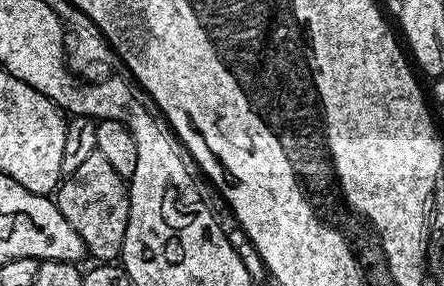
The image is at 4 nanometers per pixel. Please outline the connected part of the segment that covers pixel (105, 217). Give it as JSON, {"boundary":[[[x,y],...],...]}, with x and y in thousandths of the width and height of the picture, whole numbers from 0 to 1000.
{"boundary":[[[209,535],[176,577],[167,608],[151,615],[149,633],[133,643],[131,664],[122,682],[126,727],[158,773],[158,790],[167,797],[167,815],[185,829],[196,888],[209,892],[216,913],[261,913],[270,899],[270,860],[284,829],[284,787],[288,783],[288,675],[282,643],[270,615],[248,591],[248,570],[239,549],[223,535]]]}

